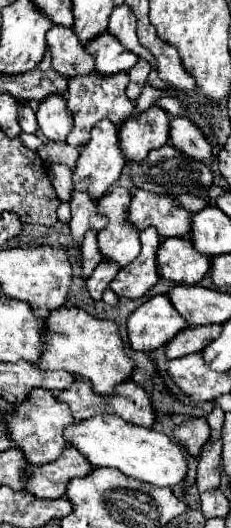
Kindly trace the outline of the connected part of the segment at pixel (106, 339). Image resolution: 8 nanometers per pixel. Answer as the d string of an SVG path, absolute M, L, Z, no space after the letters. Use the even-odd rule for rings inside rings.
M60 306L50 310L44 326L44 348L36 362L40 370L66 370L92 382L96 394L110 394L118 382L132 376L132 360L126 356L118 324L112 320L96 320L76 306Z

